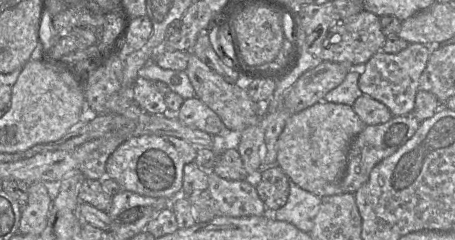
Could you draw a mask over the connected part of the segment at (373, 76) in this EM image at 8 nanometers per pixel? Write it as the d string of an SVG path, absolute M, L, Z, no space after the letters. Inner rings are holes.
M410 43L396 54L379 51L360 68L358 86L363 94L385 104L393 116L410 114L415 107L420 76L427 65L430 54L430 46L419 43Z

